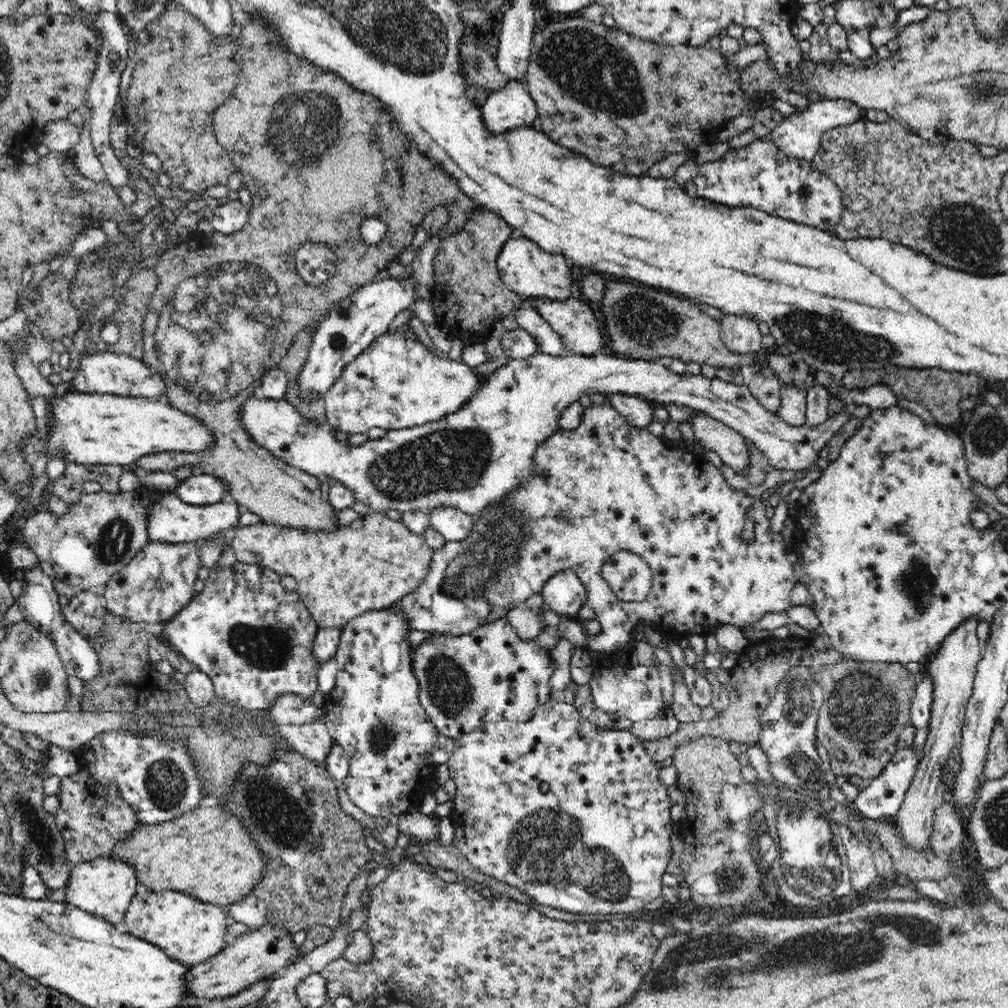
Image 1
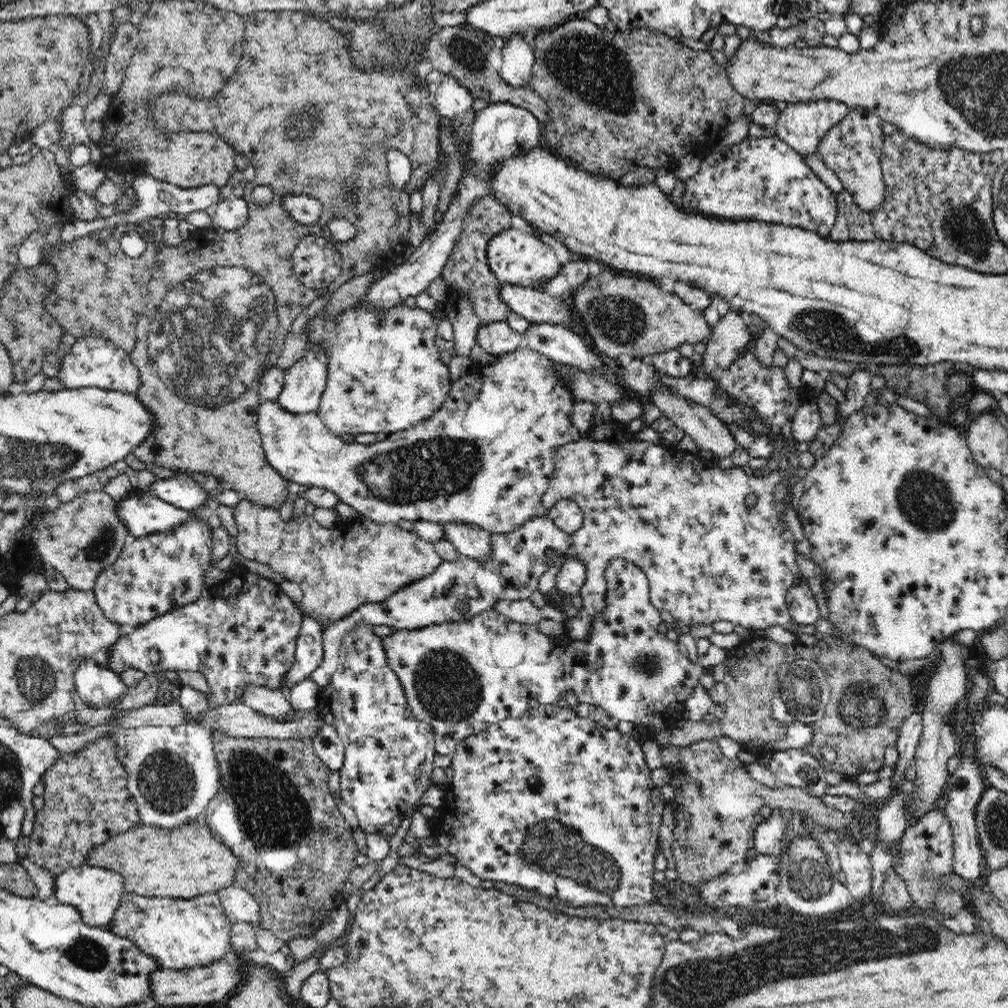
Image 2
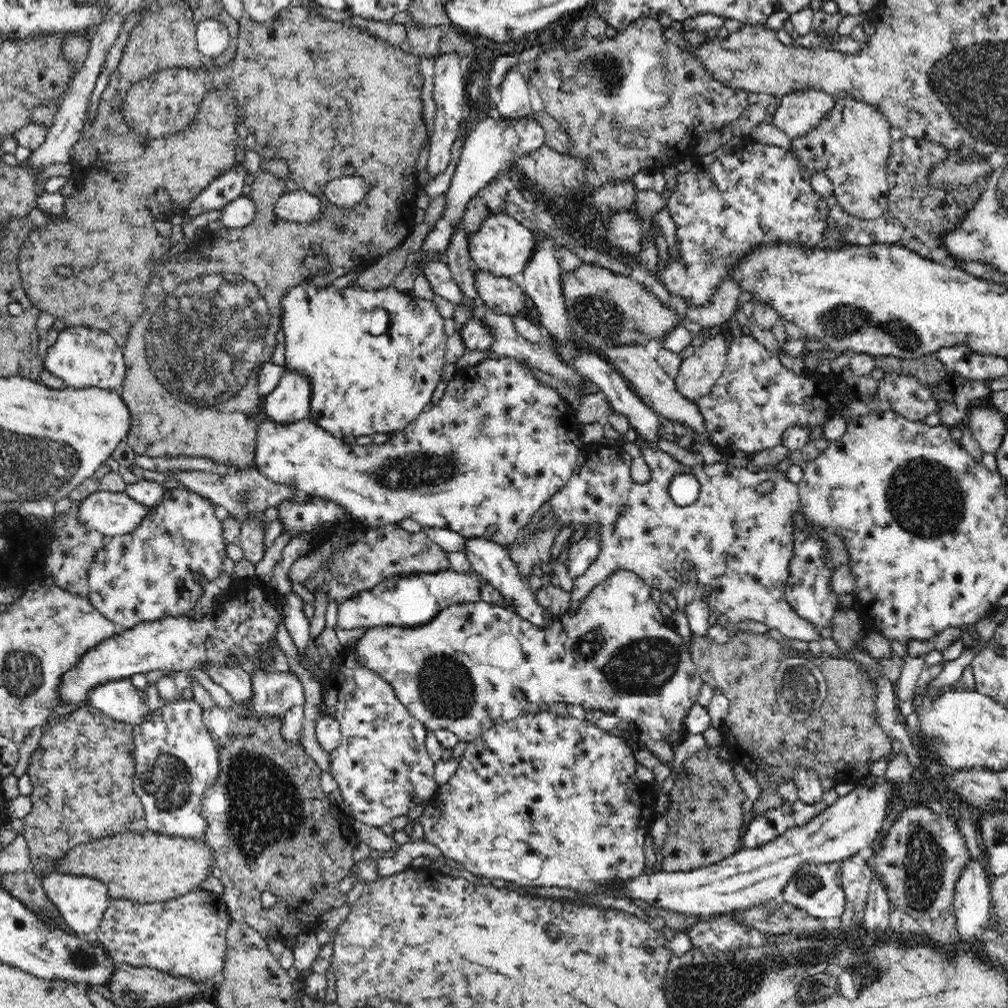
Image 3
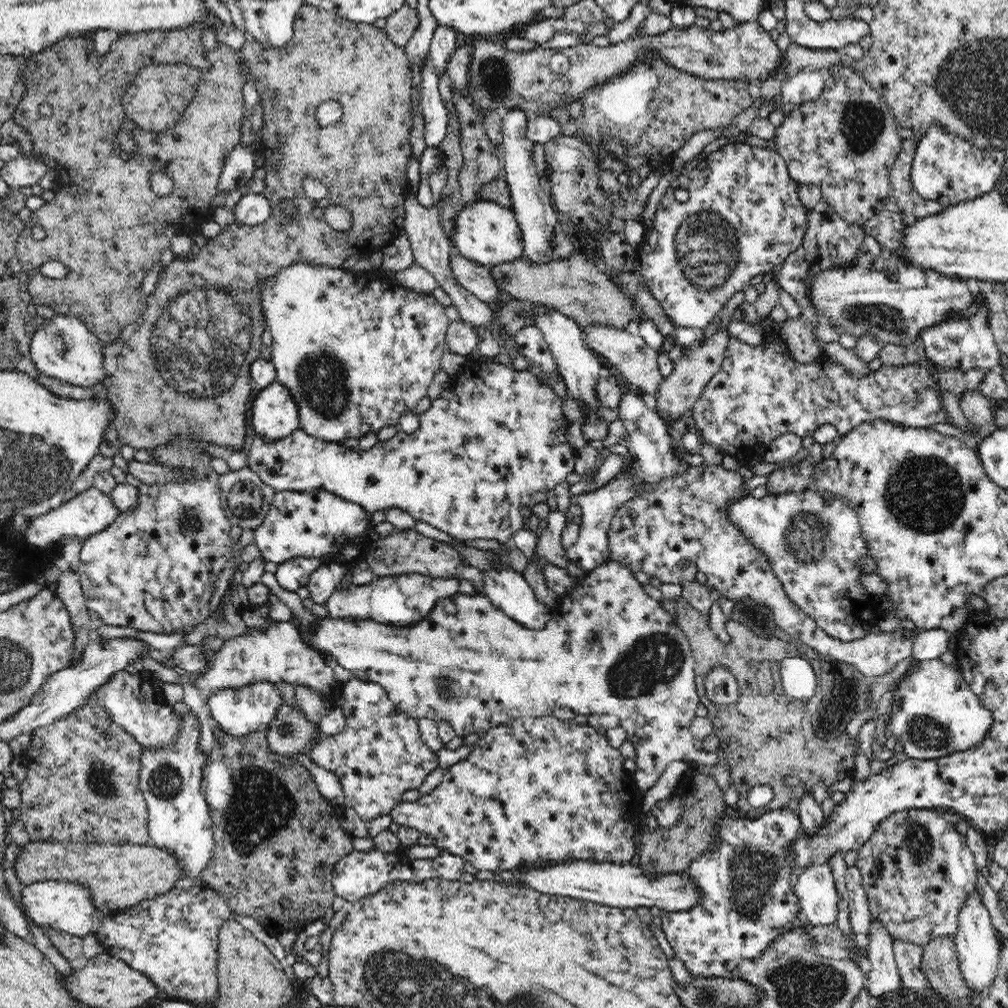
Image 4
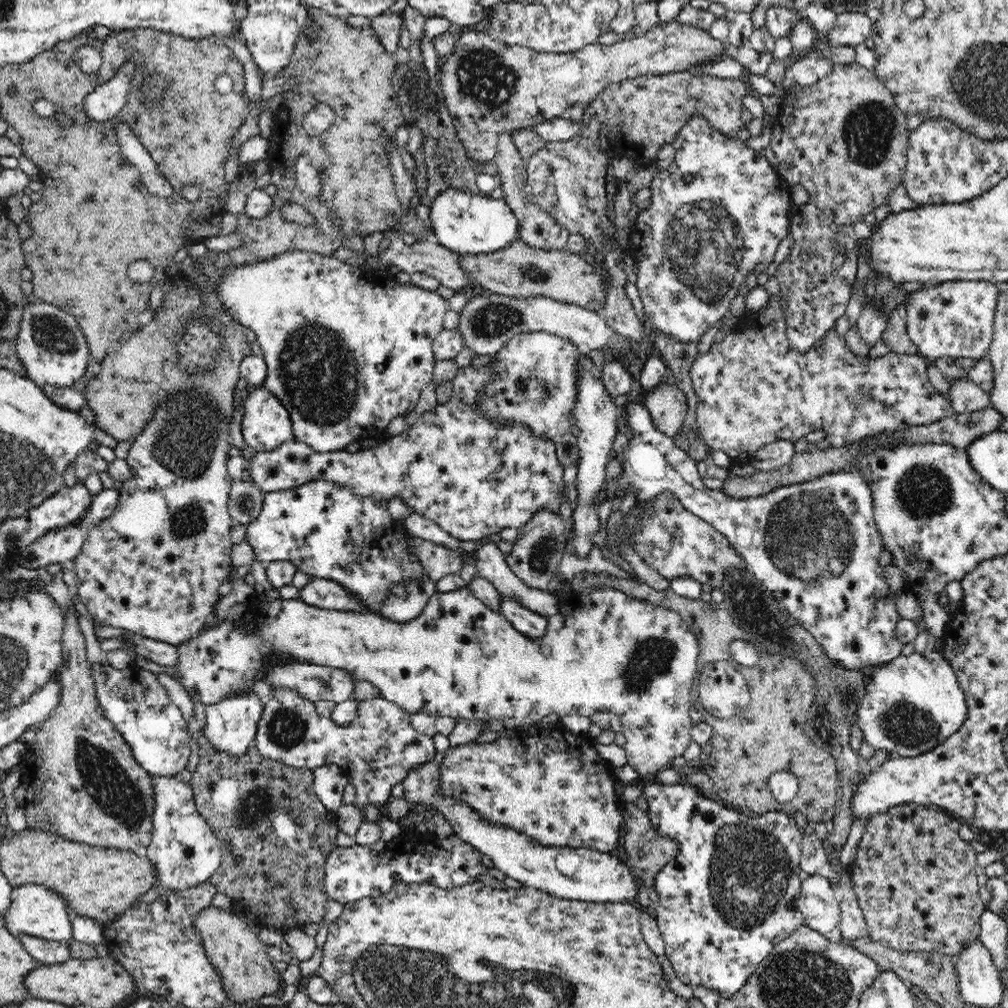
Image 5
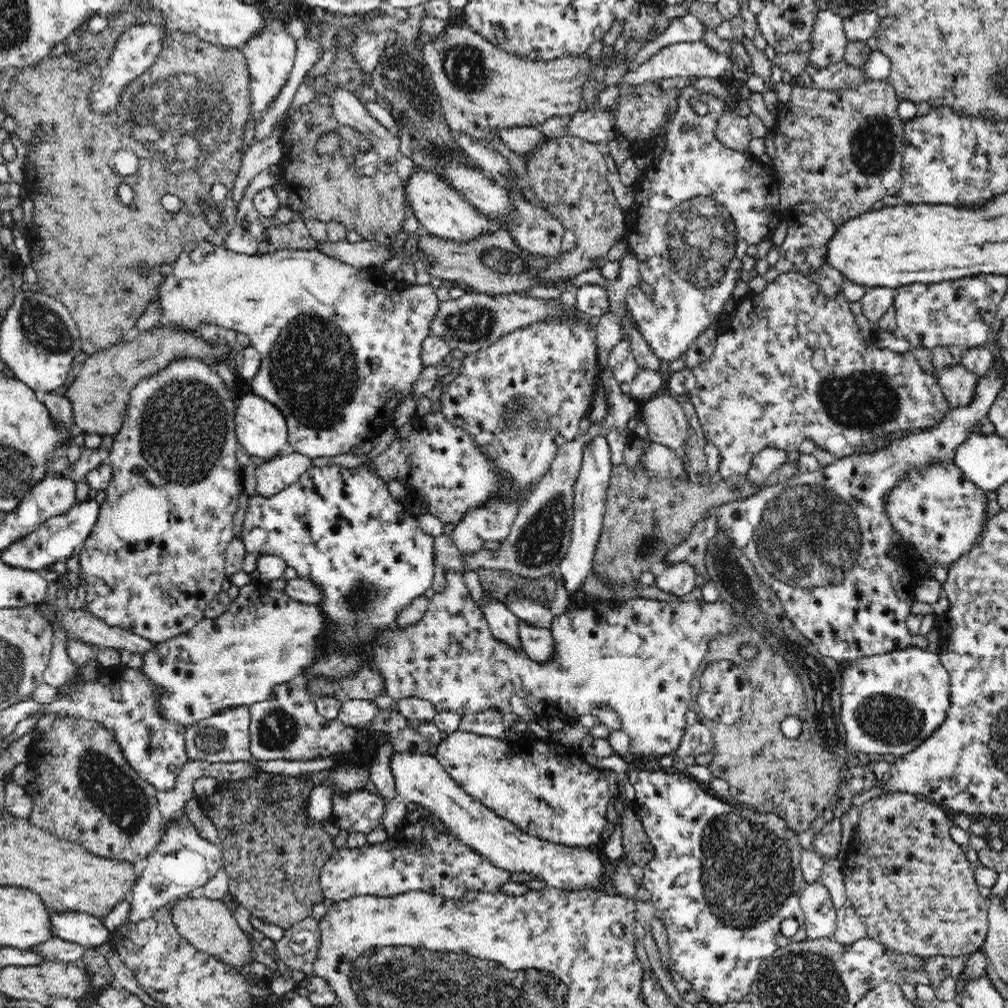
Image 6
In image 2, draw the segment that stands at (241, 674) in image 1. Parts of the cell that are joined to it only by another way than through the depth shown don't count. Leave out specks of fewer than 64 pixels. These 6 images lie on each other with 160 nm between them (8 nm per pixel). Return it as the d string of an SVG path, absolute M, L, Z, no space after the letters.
M240 567L231 572L223 583L206 590L197 602L138 625L134 632L119 637L112 645L110 654L102 653L99 656L100 663L104 663L116 675L126 670L140 670L144 674L158 670L200 671L210 685L216 706L230 705L242 702L248 685L284 689L283 678L291 669L296 655L304 619L301 607L281 590L278 583Z

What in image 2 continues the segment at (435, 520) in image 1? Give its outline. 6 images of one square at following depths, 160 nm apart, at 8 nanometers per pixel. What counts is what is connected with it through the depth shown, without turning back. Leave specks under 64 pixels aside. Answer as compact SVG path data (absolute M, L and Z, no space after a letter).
M444 522L444 538L468 558L484 559L492 547L491 533L468 522Z

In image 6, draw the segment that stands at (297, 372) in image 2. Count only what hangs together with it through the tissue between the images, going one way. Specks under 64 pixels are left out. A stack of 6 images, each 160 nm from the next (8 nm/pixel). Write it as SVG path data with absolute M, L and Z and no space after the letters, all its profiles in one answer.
M248 393L238 398L236 403L235 431L237 442L240 442L250 455L268 459L289 450L287 422L276 406L254 393Z

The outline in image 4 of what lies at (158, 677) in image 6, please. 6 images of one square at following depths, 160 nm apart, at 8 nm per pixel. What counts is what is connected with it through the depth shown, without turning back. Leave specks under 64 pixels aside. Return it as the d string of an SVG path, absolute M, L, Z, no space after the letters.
M608 560L603 565L598 566L598 568L587 572L586 578L574 590L561 596L557 609L553 611L552 619L546 623L542 630L530 630L528 627L512 620L512 618L504 615L504 612L501 612L500 609L494 607L484 594L472 596L458 592L452 597L442 598L442 600L436 602L436 606L432 608L428 618L424 618L424 620L413 625L397 627L374 620L341 621L332 618L319 618L311 631L304 638L308 640L308 645L312 649L316 649L322 656L332 656L342 668L350 670L356 678L360 678L364 682L375 682L383 686L388 698L400 711L403 711L409 717L416 720L430 718L436 722L448 722L456 731L456 734L461 737L472 732L484 732L494 726L504 726L504 724L513 722L518 718L548 717L553 715L555 709L563 708L564 710L570 709L575 715L610 714L618 716L620 726L626 730L627 740L633 742L635 746L637 769L633 772L633 777L637 787L644 791L656 784L664 769L674 760L703 765L714 765L719 760L717 752L696 749L694 747L694 735L690 732L690 724L695 718L699 703L695 681L698 673L689 641L686 639L683 630L680 629L680 625L672 617L672 614L663 609L661 604L656 602L654 598L647 596L643 586L636 580L634 573L616 561Z

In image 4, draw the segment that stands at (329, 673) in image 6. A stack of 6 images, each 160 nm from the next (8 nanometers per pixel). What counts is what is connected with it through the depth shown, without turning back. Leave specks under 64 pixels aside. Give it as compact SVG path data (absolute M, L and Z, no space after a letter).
M324 489L276 491L266 518L254 529L254 545L267 562L280 564L298 557L325 558L330 562L340 556L346 544L370 546L372 540L366 534L372 525L371 516L362 506Z

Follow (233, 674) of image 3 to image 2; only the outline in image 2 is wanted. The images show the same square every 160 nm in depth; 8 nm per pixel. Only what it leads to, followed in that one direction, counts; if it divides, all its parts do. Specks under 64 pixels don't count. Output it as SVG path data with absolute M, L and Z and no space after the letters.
M248 685L242 702L254 711L274 720L283 721L295 710L288 701L288 694L282 689L271 689L263 686Z

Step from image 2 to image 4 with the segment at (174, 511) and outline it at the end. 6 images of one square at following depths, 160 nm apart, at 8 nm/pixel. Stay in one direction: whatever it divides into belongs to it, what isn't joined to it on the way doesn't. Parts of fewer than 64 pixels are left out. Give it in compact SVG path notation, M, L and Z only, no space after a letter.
M92 486L68 502L64 502L62 506L38 517L31 517L30 525L24 532L24 536L30 544L39 548L48 547L51 543L59 543L66 536L78 536L86 539L110 526L120 513L121 510L113 502L110 493L100 492Z

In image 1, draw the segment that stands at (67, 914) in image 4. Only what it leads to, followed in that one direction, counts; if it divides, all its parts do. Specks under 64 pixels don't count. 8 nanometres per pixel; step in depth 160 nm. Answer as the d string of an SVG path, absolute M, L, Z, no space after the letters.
M112 856L99 857L72 866L65 902L123 928L128 905L138 885L139 879L130 862L112 859Z

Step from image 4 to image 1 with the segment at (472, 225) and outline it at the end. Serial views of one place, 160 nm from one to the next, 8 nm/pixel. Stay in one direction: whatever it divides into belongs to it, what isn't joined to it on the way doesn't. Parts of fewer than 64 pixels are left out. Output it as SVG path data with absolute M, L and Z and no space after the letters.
M521 234L512 236L500 252L497 258L499 275L504 284L521 298L563 301L574 294L576 272L566 264L564 255L550 254Z

